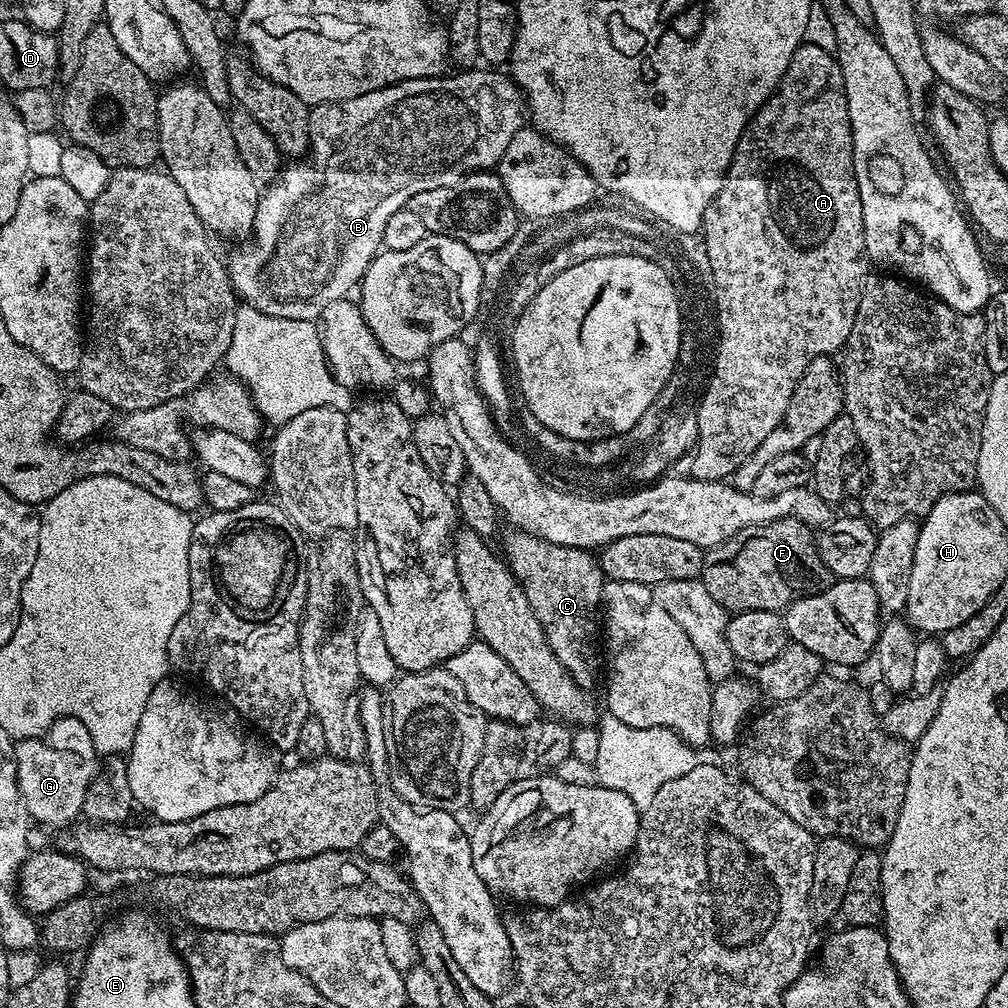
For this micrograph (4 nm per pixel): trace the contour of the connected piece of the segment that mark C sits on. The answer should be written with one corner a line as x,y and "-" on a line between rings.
512,530
504,540
502,556
511,572
524,588
530,606
536,612
538,622
544,626
544,633
554,650
558,654
558,662
566,666
566,670
574,678
578,686
595,689
596,679
602,676
602,656
596,653
598,648
598,613
602,608
600,595
604,589
605,574
600,569
599,559
591,551
570,546
558,546
554,542
546,542
540,536
533,536
531,532

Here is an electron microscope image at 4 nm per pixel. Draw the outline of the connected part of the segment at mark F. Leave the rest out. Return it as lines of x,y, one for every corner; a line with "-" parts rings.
782,518
766,522
762,526
750,526
734,534
726,542
707,549
698,578
706,586
710,598
714,598
714,602
718,602
732,614
750,610
783,613
784,609
798,598
818,594
834,582
832,572
824,565
820,551
816,548
813,529
794,518

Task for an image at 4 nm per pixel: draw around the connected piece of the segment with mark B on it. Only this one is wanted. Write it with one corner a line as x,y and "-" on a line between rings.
476,66
471,70
460,70
457,76
445,74
443,76
431,76
430,78
418,78
417,80
403,80
400,84
389,84
386,88
367,92
358,98
315,105
308,113
310,151
307,157
289,163
292,165
288,169
285,167
279,173
279,176
281,175
280,181
277,184
270,185
268,189
266,187
263,189
260,199
256,201
256,217
250,233
251,239
247,241
249,244
245,248
234,249
232,257
227,257
228,277
237,297
243,303
249,304
254,310
258,310
267,316
310,321
315,321
330,303
345,299
350,293
348,291
351,288
353,291
359,285
373,258
379,255
383,247
384,227
386,227
388,220
394,212
407,205
410,197
427,188
450,186
467,176
469,172
492,170
499,165
506,146
510,146
510,138
514,138
514,134
522,126
520,111
523,113
526,108
524,94
514,83
511,75
504,73
503,76
500,72
503,71

